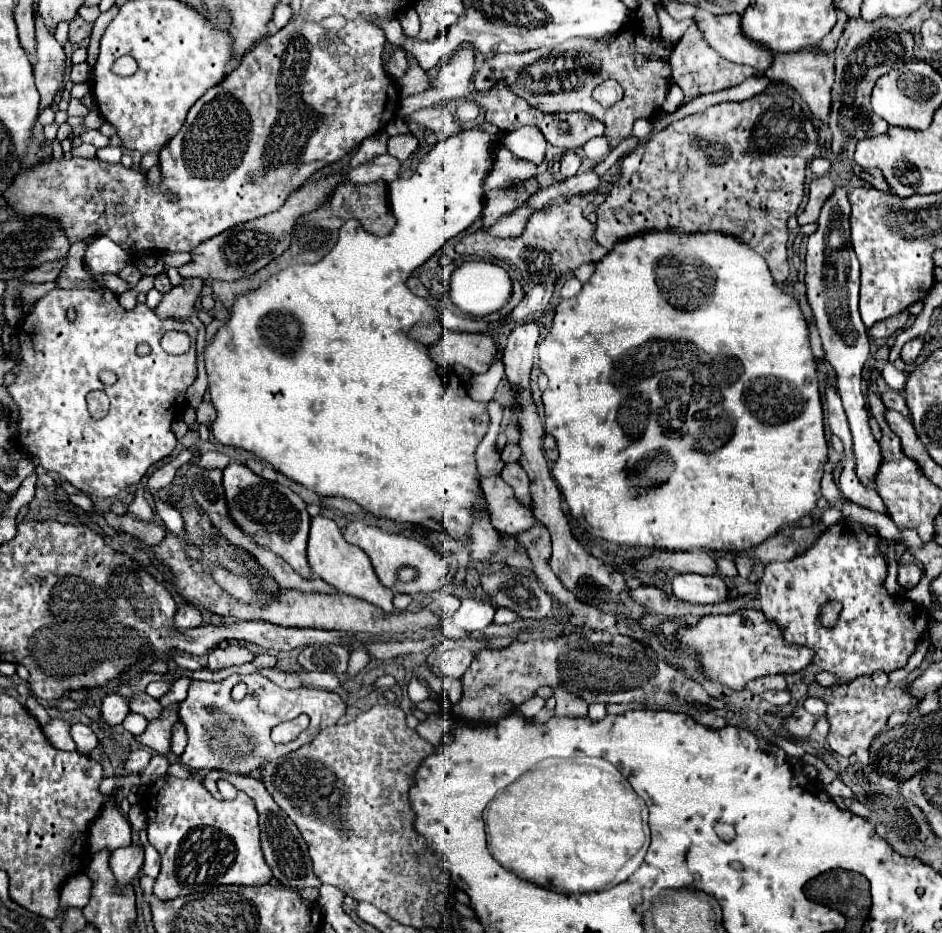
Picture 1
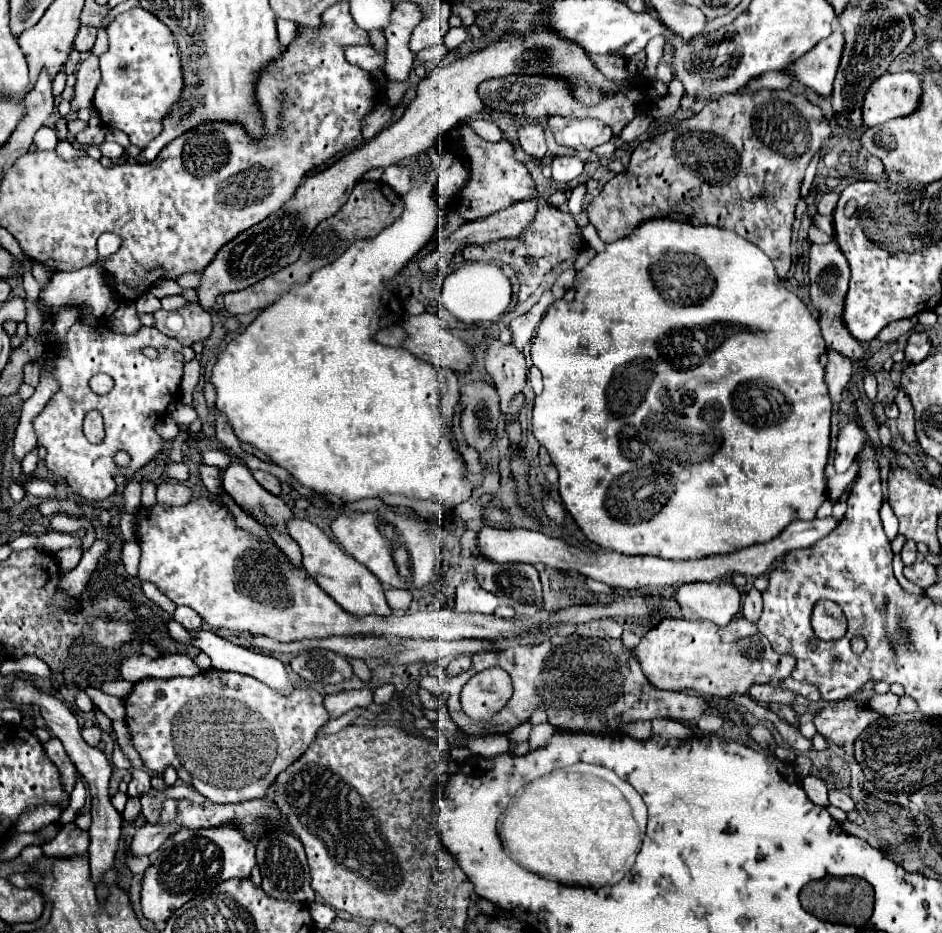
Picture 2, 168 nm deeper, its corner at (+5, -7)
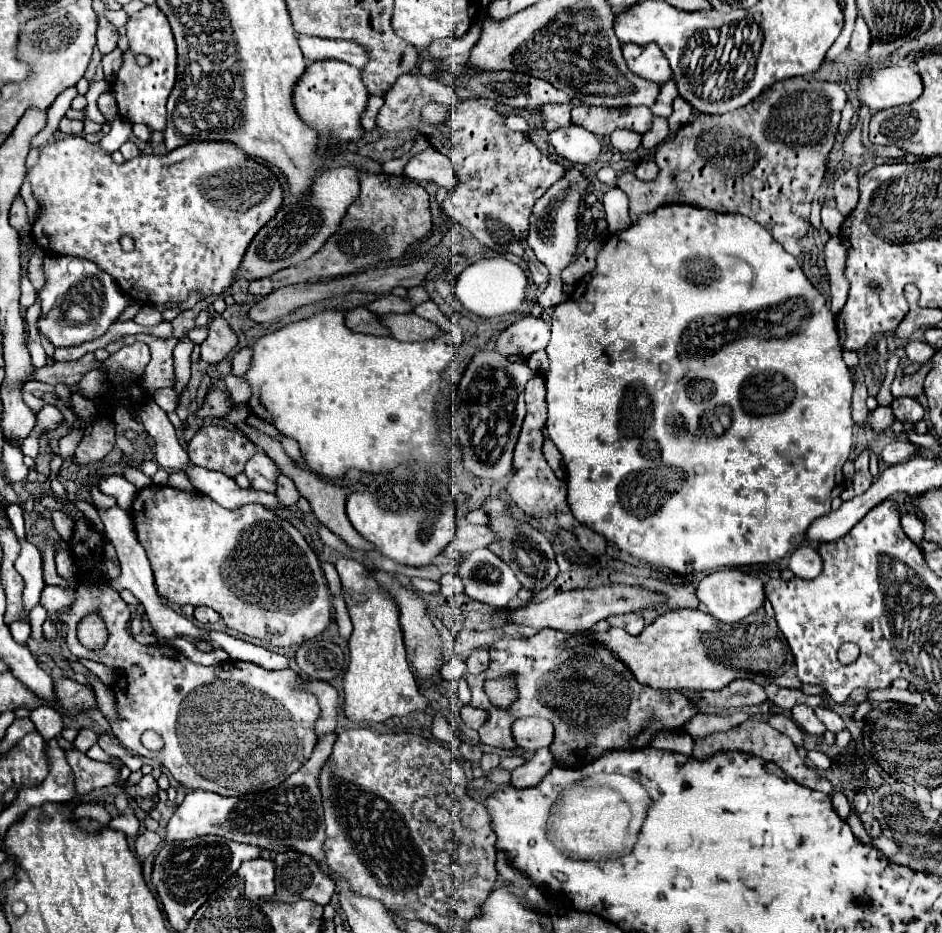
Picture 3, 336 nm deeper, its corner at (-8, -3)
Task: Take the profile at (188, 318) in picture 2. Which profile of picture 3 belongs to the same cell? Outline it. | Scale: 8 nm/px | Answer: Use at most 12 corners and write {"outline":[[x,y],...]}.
{"outline":[[221,313],[209,319],[201,359],[215,365],[237,345]]}

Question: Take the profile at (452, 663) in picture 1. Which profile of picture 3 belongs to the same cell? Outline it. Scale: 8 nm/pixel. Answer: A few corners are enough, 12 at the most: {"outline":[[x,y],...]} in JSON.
{"outline":[[477,649],[467,657],[467,673],[485,673],[489,653]]}

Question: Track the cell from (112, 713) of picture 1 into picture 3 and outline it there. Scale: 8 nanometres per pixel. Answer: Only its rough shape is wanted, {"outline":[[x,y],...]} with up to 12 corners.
{"outline":[[81,729],[75,747],[85,753],[97,741],[99,733]]}

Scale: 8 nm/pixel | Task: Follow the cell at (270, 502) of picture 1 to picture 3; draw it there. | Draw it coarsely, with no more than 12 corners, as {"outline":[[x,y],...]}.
{"outline":[[255,453],[243,471],[251,489],[275,493],[277,465]]}

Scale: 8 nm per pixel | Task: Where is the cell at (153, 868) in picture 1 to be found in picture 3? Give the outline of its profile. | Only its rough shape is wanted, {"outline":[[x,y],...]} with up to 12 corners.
{"outline":[[145,831],[135,839],[135,853],[141,859],[159,847],[159,833]]}

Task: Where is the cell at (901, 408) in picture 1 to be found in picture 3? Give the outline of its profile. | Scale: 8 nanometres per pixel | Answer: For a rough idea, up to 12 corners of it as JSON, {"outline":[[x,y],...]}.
{"outline":[[911,397],[893,399],[891,409],[901,423],[913,425],[925,415]]}

